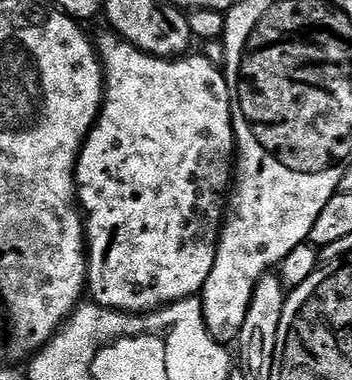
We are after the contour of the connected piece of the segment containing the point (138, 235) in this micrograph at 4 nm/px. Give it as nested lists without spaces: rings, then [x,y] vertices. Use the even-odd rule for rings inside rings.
[[[106,31],[97,37],[97,52],[99,60],[103,63],[103,105],[99,109],[99,118],[95,120],[95,125],[91,128],[91,133],[83,143],[83,150],[79,152],[79,162],[75,165],[75,192],[79,202],[79,208],[85,217],[85,236],[87,239],[87,287],[86,292],[90,300],[102,309],[118,309],[121,313],[154,313],[156,309],[162,309],[165,305],[171,305],[174,301],[184,301],[186,297],[193,297],[202,294],[203,284],[209,279],[209,271],[213,271],[213,263],[217,255],[219,246],[219,234],[223,232],[225,220],[225,210],[229,204],[229,190],[233,185],[233,162],[237,157],[235,147],[235,128],[231,125],[231,96],[227,90],[227,78],[224,70],[220,66],[209,63],[201,55],[184,55],[178,59],[168,59],[165,57],[151,57],[147,53],[142,53],[137,47],[133,47],[129,42],[124,41],[118,33]]]

